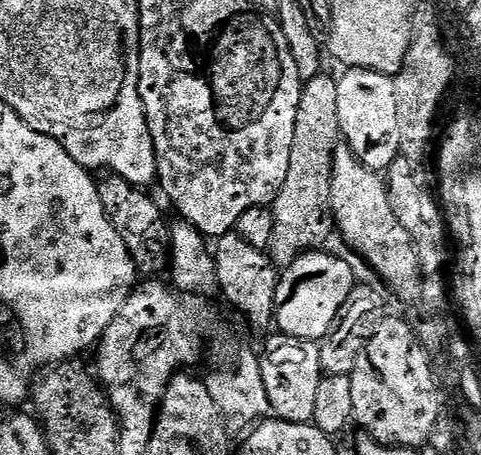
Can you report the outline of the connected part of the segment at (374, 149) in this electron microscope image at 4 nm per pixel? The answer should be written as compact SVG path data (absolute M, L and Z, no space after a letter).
M347 68L344 73L338 77L337 86L337 118L342 139L370 172L386 173L402 150L393 79L368 68Z

